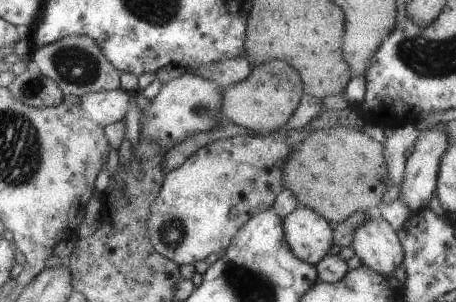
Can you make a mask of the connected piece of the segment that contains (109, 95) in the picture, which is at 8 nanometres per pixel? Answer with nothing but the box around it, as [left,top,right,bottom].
[81,88,132,127]

